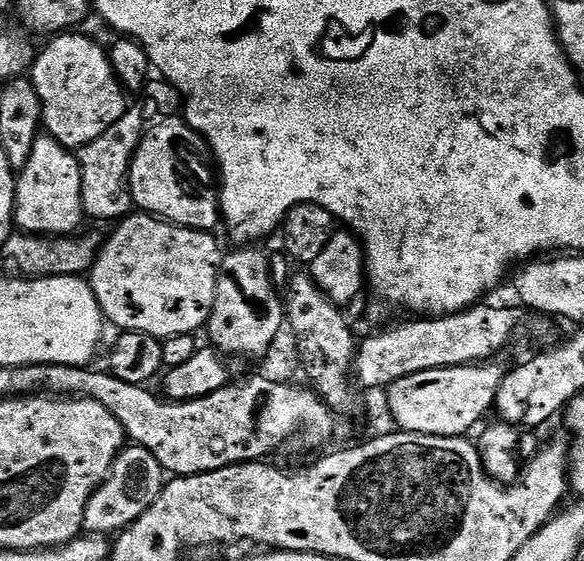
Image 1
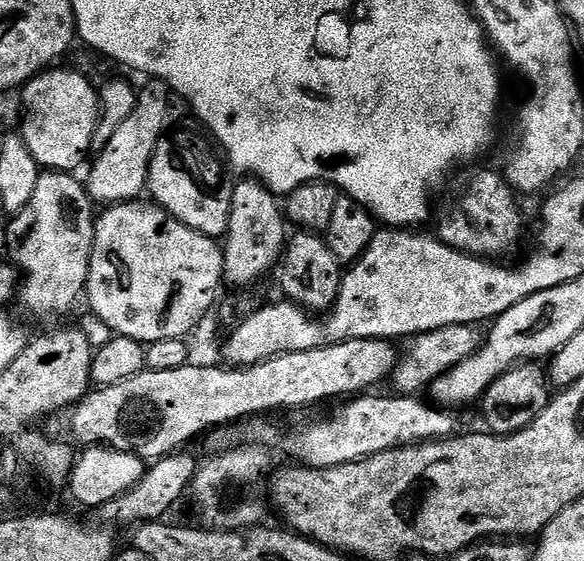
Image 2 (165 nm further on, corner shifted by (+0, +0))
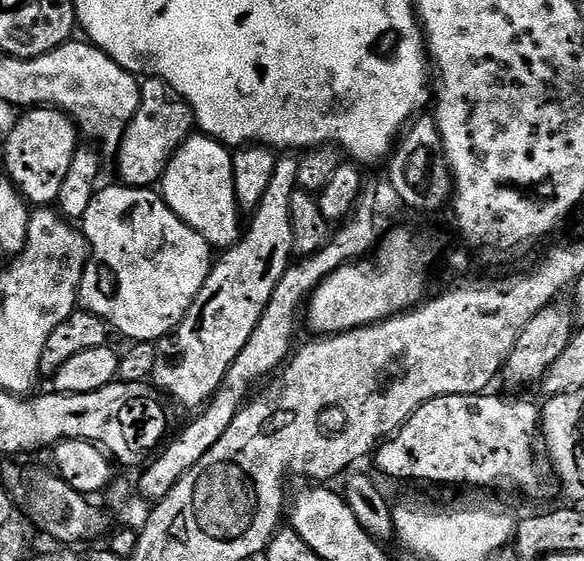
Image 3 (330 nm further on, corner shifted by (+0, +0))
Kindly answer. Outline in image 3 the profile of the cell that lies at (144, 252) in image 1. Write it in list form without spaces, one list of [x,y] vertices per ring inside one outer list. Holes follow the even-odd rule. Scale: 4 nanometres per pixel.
[[[101,187],[96,193],[94,202],[90,202],[90,206],[84,215],[82,231],[85,238],[88,240],[90,255],[88,258],[88,265],[84,268],[84,277],[80,283],[78,300],[82,305],[83,311],[92,312],[95,316],[102,317],[115,331],[117,328],[122,335],[129,336],[129,341],[159,342],[163,340],[169,332],[176,331],[176,327],[178,327],[182,322],[182,318],[190,310],[194,298],[198,298],[198,290],[202,290],[206,278],[212,272],[214,249],[212,245],[206,242],[206,238],[202,238],[202,234],[198,234],[190,225],[186,222],[182,222],[182,218],[178,218],[178,214],[174,214],[174,210],[170,210],[170,206],[164,201],[164,197],[159,191],[153,190],[152,188],[119,187],[120,188]]]

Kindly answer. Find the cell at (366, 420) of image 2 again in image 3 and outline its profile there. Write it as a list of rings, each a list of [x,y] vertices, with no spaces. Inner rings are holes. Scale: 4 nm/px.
[[[493,394],[443,396],[426,402],[396,433],[380,443],[374,453],[376,468],[392,480],[421,480],[424,484],[473,484],[476,488],[517,488],[532,492],[540,484],[536,469],[538,433],[542,428],[539,407],[524,400],[503,400]]]

